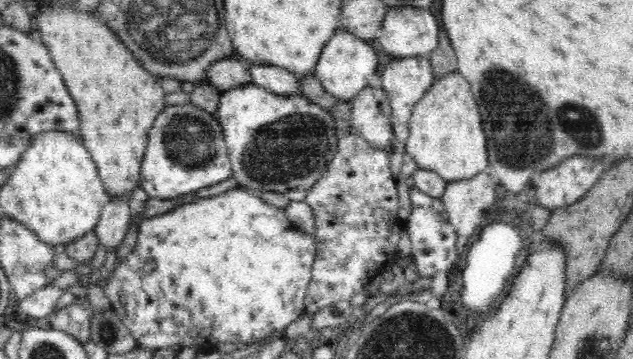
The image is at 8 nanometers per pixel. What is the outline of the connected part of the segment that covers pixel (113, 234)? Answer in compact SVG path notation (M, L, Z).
M118 195L112 197L103 206L100 220L94 231L100 244L107 251L117 252L122 240L126 237L128 227L131 224L128 201L126 195Z

